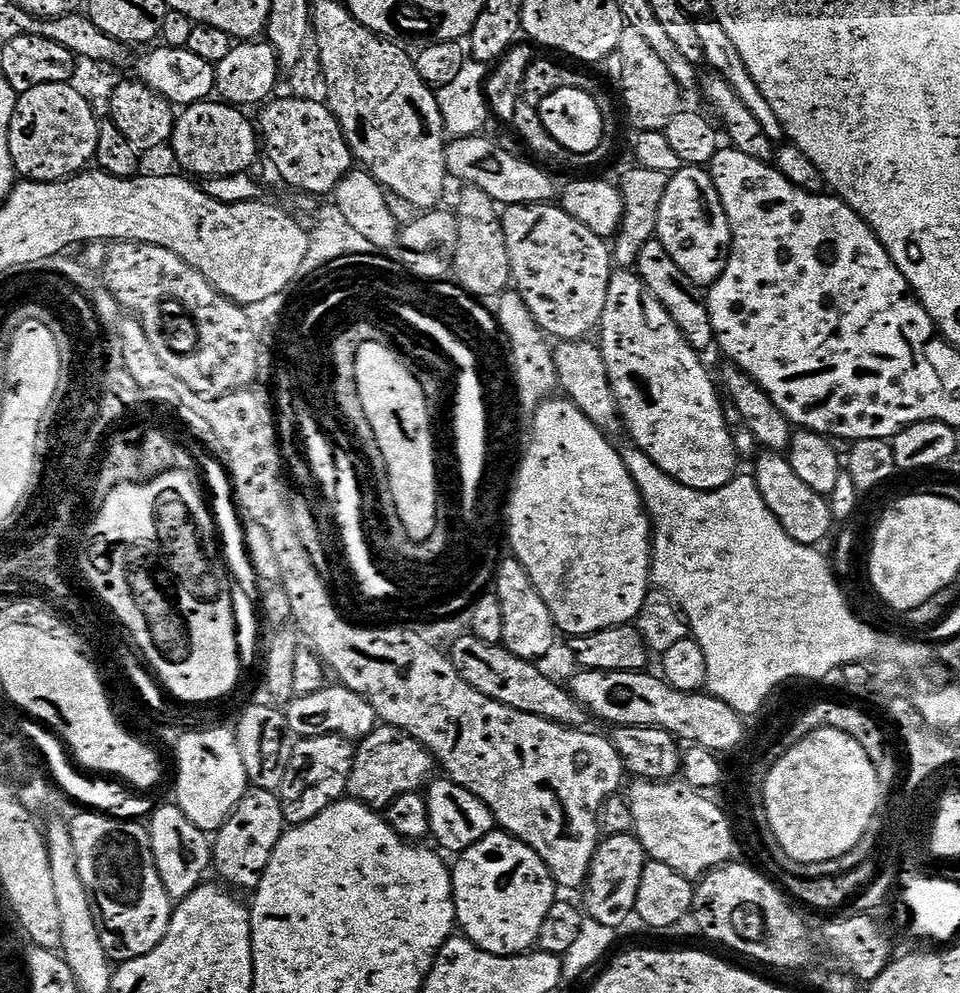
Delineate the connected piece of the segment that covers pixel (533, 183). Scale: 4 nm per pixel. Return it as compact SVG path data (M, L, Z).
M461 138L453 139L446 148L449 177L453 181L465 180L462 181L465 185L480 188L494 203L503 207L543 204L557 199L558 184L556 188L555 182L538 165L519 160L497 144L493 139L487 144L466 144Z

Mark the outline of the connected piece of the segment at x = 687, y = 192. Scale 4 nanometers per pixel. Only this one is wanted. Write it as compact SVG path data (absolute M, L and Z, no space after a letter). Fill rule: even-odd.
M684 166L669 175L666 192L662 197L661 206L658 207L655 239L660 240L662 246L670 250L670 254L674 254L674 262L678 262L678 266L684 266L696 278L698 286L712 285L726 270L728 250L732 247L730 222L726 218L726 210L722 206L711 175L703 167ZM694 228L698 228L698 232ZM696 234L698 244L694 240ZM684 240L688 240L688 246L700 248L700 252L696 250L694 256L690 256L692 260L682 258L688 252L686 246L680 246L684 244Z

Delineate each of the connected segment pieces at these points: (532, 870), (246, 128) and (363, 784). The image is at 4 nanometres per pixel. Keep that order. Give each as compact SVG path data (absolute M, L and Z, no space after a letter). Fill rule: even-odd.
M500 830L470 846L460 855L457 855L454 861L456 861L456 864L454 863L452 868L452 897L456 907L456 923L463 935L469 938L480 938L476 936L530 936L530 938L536 938L538 936L542 922L546 919L546 914L550 912L550 908L558 901L558 894L556 894L556 892L558 893L558 885L555 878L550 874L546 862L542 862L542 858L538 858L538 854L534 854L534 850L530 850L530 846L526 846L526 842L514 838L509 832Z
M223 102L212 103L189 104L177 115L170 149L177 162L185 168L183 171L193 172L188 173L193 177L211 178L248 172L256 160L256 148L258 152L258 132L253 121L251 124L240 113L243 111L239 107Z
M378 726L369 736L364 737L355 745L356 757L350 770L347 795L353 800L367 804L370 808L379 809L392 803L393 796L401 796L407 792L420 792L433 779L432 771L437 771L438 765L428 751L420 745L419 740L397 728Z

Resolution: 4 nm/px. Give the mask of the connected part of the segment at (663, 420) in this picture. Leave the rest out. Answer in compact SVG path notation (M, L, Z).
M613 271L612 280L608 283L608 289L606 290L606 306L602 310L602 318L598 325L599 332L600 340L598 339L598 347L604 353L606 370L616 395L616 405L620 408L623 427L626 429L626 432L628 428L629 434L632 435L631 443L639 448L641 452L646 453L667 476L671 476L673 480L686 485L687 488L697 488L699 492L713 492L715 488L726 486L732 481L738 472L738 469L736 469L738 455L735 446L732 444L733 432L728 428L726 419L723 417L724 404L722 399L720 400L719 394L716 393L716 384L712 381L711 374L704 369L703 362L700 361L703 360L701 353L696 352L689 346L682 334L682 330L678 330L674 318L670 318L668 311L648 292L648 287L641 282L635 271Z

